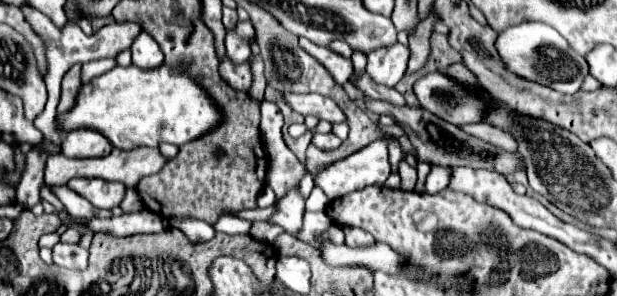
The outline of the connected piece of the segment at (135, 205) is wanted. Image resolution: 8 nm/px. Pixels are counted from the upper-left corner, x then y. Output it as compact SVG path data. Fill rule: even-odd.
M128 188L120 204L124 213L135 213L144 208L143 202L135 188Z

